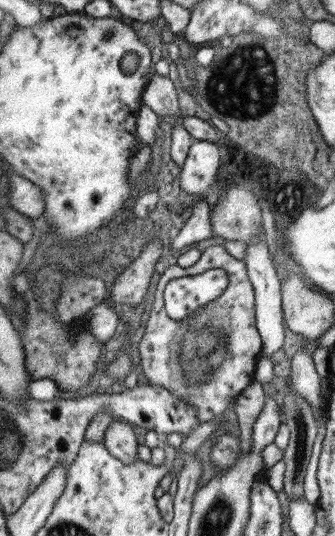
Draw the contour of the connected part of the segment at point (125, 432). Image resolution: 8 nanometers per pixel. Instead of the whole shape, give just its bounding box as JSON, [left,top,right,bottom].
[101,420,141,464]

